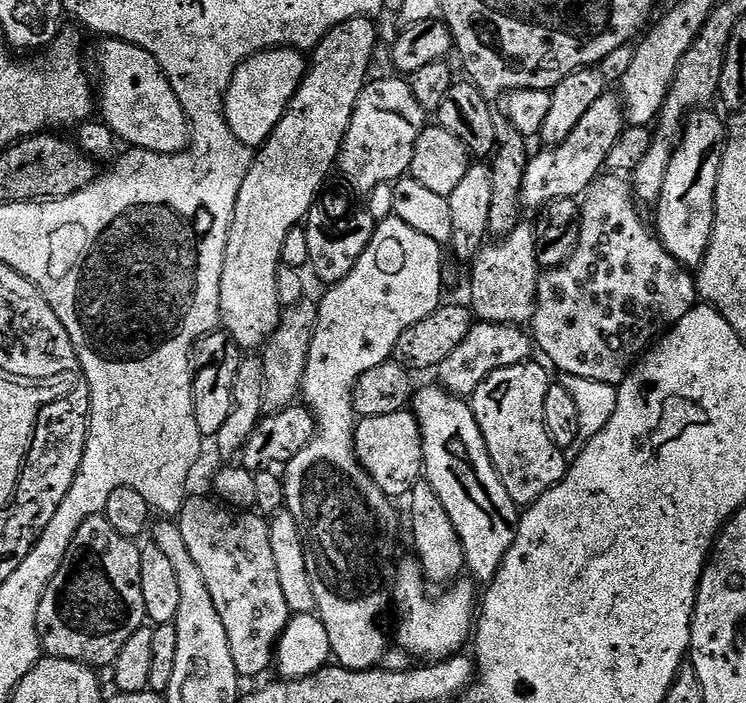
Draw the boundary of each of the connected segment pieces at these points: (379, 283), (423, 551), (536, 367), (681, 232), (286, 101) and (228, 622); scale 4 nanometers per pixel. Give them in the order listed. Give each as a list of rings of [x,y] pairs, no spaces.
[[[393,214],[388,219],[377,223],[374,238],[370,242],[370,246],[366,246],[362,258],[358,258],[354,270],[350,270],[350,274],[346,274],[346,278],[342,278],[337,284],[331,285],[325,291],[328,293],[324,297],[319,297],[316,333],[310,342],[310,354],[306,358],[306,374],[300,387],[303,403],[312,411],[312,416],[316,419],[316,433],[310,443],[302,446],[302,450],[298,450],[298,454],[294,454],[294,458],[288,461],[282,472],[286,510],[290,514],[294,514],[304,539],[306,570],[310,574],[310,582],[314,590],[314,602],[316,603],[315,615],[319,616],[322,626],[326,626],[326,634],[330,634],[330,646],[332,647],[335,663],[341,668],[349,668],[355,672],[377,667],[383,661],[380,659],[383,658],[384,651],[388,648],[388,640],[390,644],[389,633],[387,636],[384,633],[383,626],[380,625],[380,615],[387,608],[389,611],[390,608],[390,588],[386,580],[384,584],[383,572],[388,563],[390,563],[389,565],[393,563],[392,555],[396,552],[396,531],[400,528],[400,520],[396,517],[395,506],[392,505],[395,503],[386,493],[378,490],[378,482],[374,482],[374,478],[370,478],[370,474],[366,474],[366,470],[356,457],[354,434],[356,433],[358,417],[356,411],[352,408],[352,387],[358,382],[358,378],[362,378],[362,374],[366,374],[366,370],[370,370],[373,366],[378,366],[390,359],[395,353],[398,338],[402,338],[402,334],[406,330],[410,330],[410,326],[414,326],[414,322],[422,322],[422,318],[426,318],[426,314],[434,314],[434,310],[440,307],[442,303],[440,291],[445,291],[446,288],[444,282],[446,265],[444,265],[443,258],[440,257],[440,252],[442,252],[442,246],[438,242],[434,242],[434,238],[426,238],[426,234],[418,234],[418,230],[414,230],[414,226],[406,226],[406,222],[402,222]]]
[[[422,478],[408,493],[406,503],[408,503],[408,520],[412,523],[412,544],[416,547],[414,556],[420,561],[424,579],[432,586],[451,585],[465,571],[466,565],[462,538],[458,538],[458,530],[454,530],[454,522],[450,522],[450,514],[446,514],[442,498],[438,498],[434,486],[430,486],[427,478]]]
[[[536,363],[506,366],[506,370],[490,374],[490,378],[486,378],[486,382],[482,382],[482,386],[478,386],[476,393],[470,397],[472,413],[482,430],[494,470],[502,478],[506,494],[510,494],[518,506],[533,504],[542,498],[546,490],[563,478],[569,465],[569,461],[564,460],[565,453],[546,430],[544,407],[550,383],[549,369],[543,363]]]
[[[705,106],[696,109],[694,112],[688,114],[687,120],[684,121],[684,133],[680,135],[680,142],[676,145],[676,153],[672,155],[670,160],[670,166],[666,172],[666,182],[662,184],[662,194],[658,203],[655,205],[656,208],[656,224],[654,220],[654,228],[658,233],[662,246],[672,255],[673,258],[678,261],[679,264],[684,265],[689,270],[699,269],[700,265],[703,264],[706,254],[708,253],[708,247],[712,241],[712,227],[716,221],[716,191],[718,190],[718,174],[720,173],[720,167],[722,166],[722,158],[724,157],[724,146],[728,142],[728,130],[725,121],[720,121],[718,117],[712,113],[711,107]]]
[[[267,48],[265,52],[256,52],[248,56],[236,69],[230,78],[230,84],[224,91],[224,117],[238,142],[242,142],[248,148],[259,149],[270,138],[274,126],[286,114],[294,94],[300,88],[300,83],[308,73],[309,61],[303,51],[294,48]]]
[[[194,496],[185,499],[178,513],[186,550],[190,550],[194,566],[198,566],[206,581],[218,618],[222,618],[238,674],[241,678],[260,676],[273,667],[276,646],[290,619],[270,551],[268,520],[252,510],[233,510],[215,499]]]

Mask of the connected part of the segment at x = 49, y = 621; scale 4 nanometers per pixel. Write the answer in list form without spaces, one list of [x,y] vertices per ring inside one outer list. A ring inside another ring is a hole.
[[[104,515],[86,518],[74,534],[62,566],[50,578],[40,598],[36,614],[36,629],[40,635],[40,647],[53,660],[73,660],[79,664],[111,666],[116,655],[132,637],[132,633],[145,627],[146,613],[142,598],[141,545],[135,539],[118,534]]]

